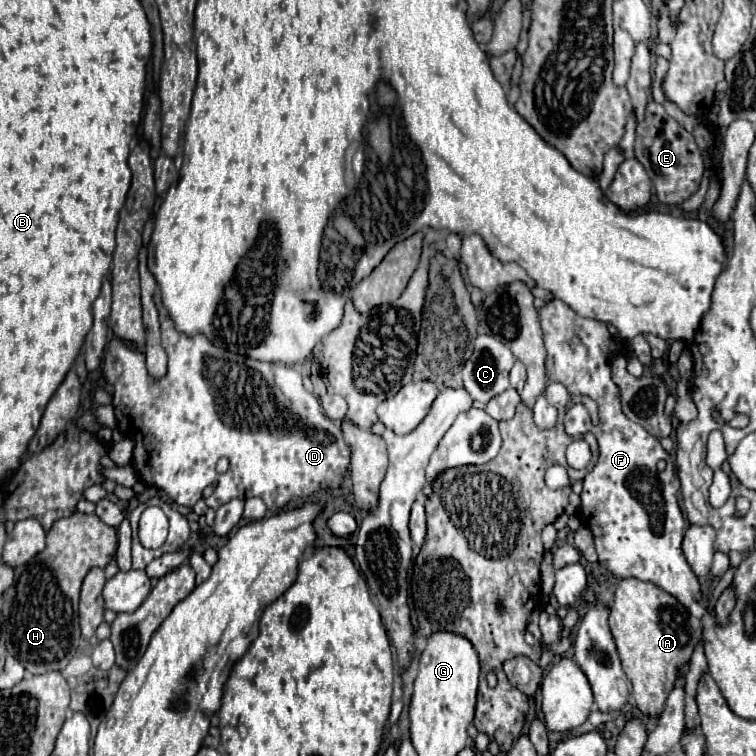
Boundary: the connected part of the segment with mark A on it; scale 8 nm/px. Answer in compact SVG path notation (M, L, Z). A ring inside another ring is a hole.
M628 578L628 580L618 582L618 586L616 586L614 604L610 608L610 630L612 630L614 642L618 646L622 668L624 668L628 680L632 682L632 696L638 704L640 712L646 716L658 718L664 712L664 702L668 700L668 694L674 690L676 678L680 678L680 674L686 676L690 656L700 638L698 630L694 626L690 626L688 610L674 596L660 590L652 582Z

